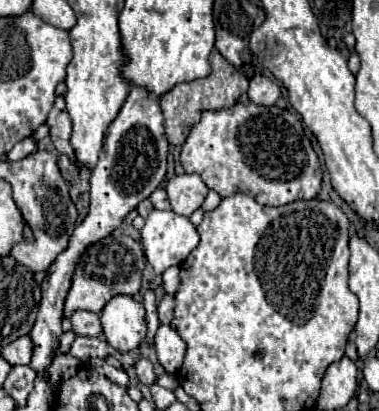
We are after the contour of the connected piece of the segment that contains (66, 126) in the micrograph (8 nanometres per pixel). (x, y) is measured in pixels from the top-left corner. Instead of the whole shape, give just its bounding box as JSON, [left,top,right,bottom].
[48,97,84,167]

